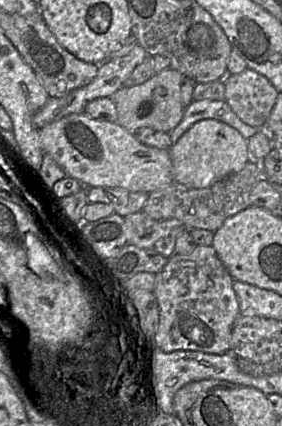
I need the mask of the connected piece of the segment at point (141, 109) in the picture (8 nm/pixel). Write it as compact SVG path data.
M169 67L142 84L122 86L111 96L117 110L117 123L132 134L141 127L170 133L183 118L185 106L181 99L181 85L184 79L183 74Z

